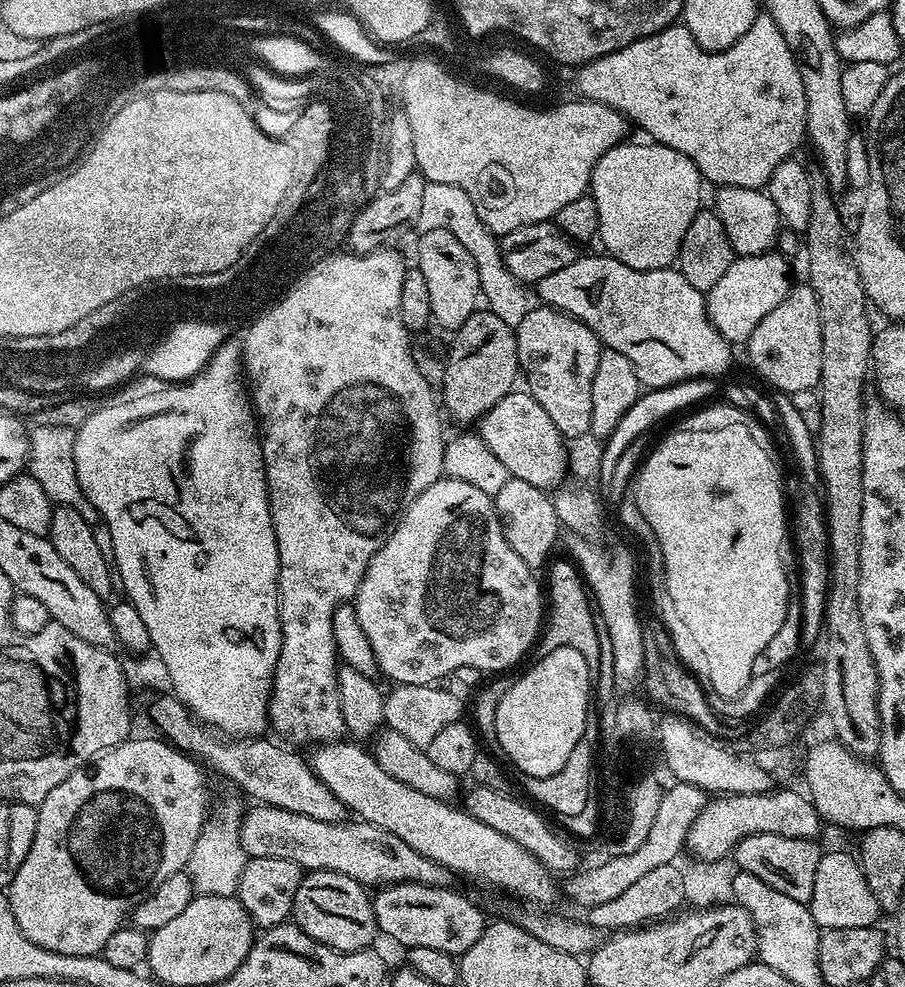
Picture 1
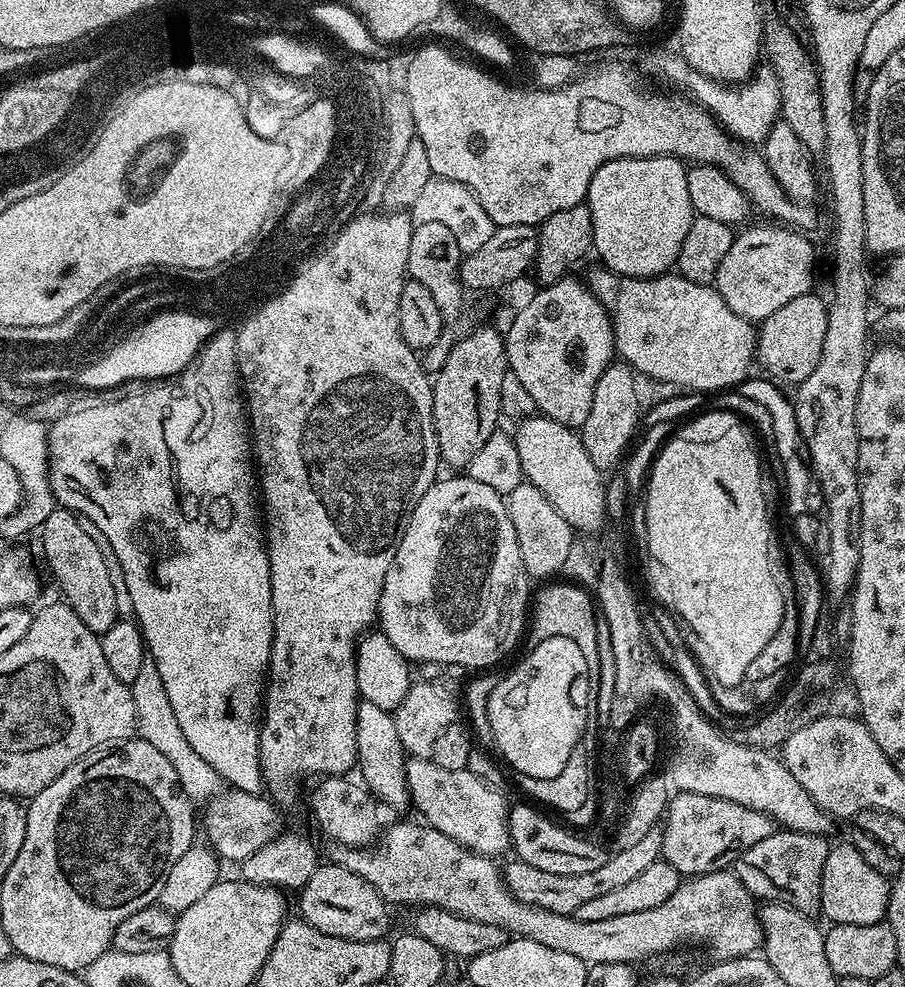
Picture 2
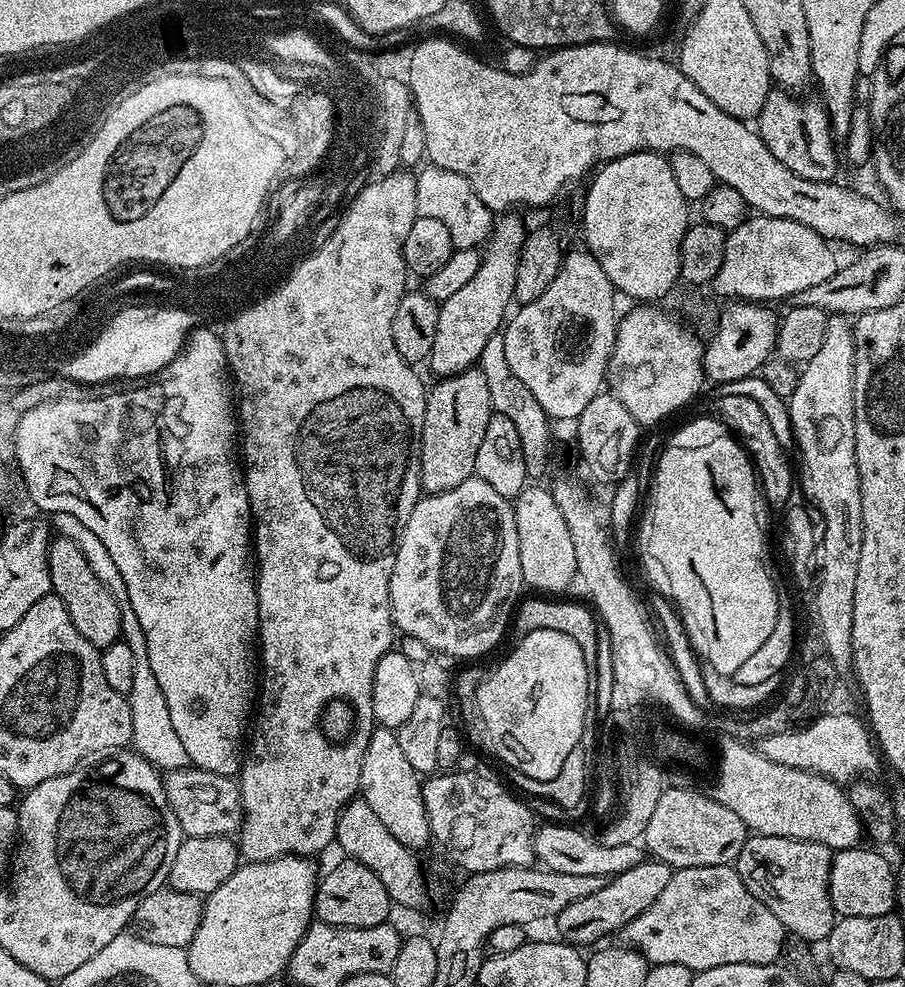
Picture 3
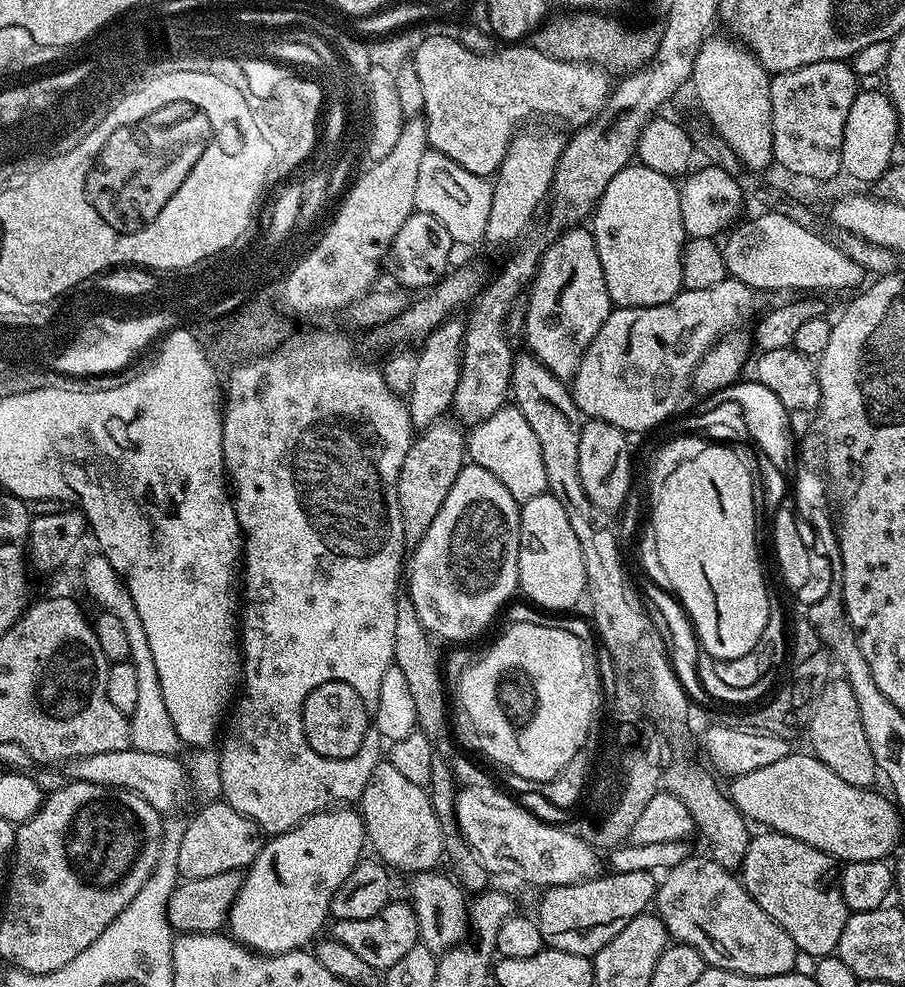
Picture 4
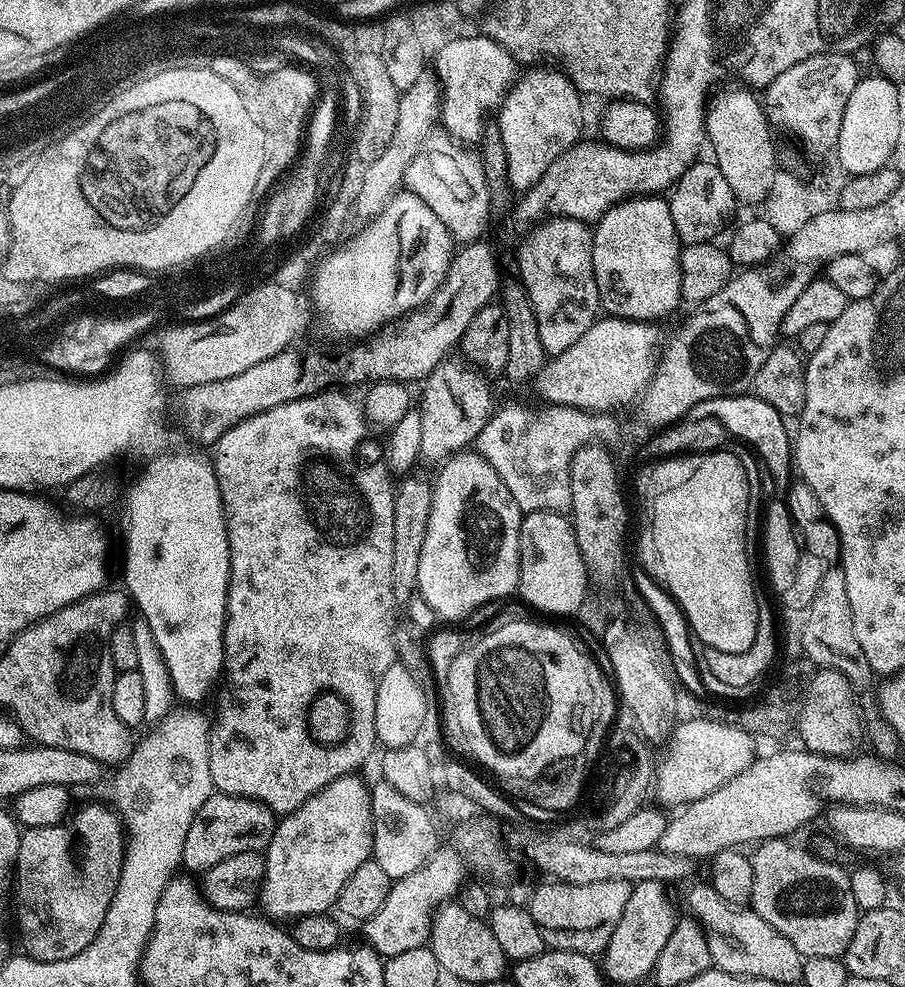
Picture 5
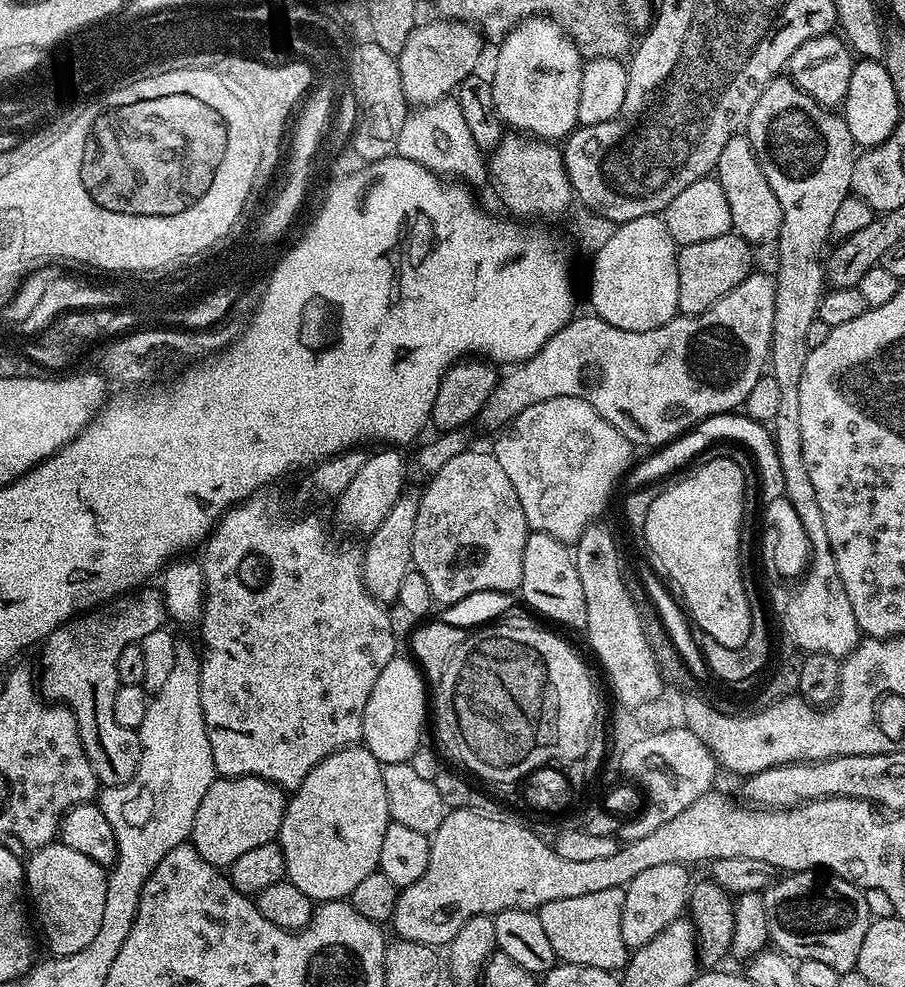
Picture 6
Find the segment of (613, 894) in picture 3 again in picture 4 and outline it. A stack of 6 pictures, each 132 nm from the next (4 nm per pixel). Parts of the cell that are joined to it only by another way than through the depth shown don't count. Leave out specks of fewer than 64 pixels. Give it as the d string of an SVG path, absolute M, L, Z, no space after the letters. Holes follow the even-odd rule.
M634 870L634 874L609 871L607 875L597 874L576 884L543 889L541 896L544 897L540 900L540 909L534 912L534 919L542 930L547 947L591 958L621 932L626 922L649 911L658 887L653 873L642 870Z

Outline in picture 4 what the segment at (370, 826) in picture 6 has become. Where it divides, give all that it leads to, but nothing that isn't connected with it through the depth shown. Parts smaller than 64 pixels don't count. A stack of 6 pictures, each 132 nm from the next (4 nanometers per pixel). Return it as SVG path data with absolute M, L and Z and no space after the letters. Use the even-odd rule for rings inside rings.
M333 806L316 812L297 828L271 837L244 872L242 890L238 890L238 898L228 915L227 927L232 939L265 956L294 952L311 945L321 935L320 927L323 926L324 919L329 919L332 899L338 886L346 882L350 870L354 870L354 866L360 863L365 855L364 848L366 852L364 819L352 806Z

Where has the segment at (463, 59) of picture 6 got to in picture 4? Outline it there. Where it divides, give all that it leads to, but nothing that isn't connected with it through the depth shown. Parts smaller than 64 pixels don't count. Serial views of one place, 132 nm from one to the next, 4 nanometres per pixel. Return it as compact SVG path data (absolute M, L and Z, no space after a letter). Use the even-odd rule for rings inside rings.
M420 118L405 119L394 150L382 162L368 164L365 172L351 181L339 201L343 209L340 219L336 218L320 248L296 268L294 279L285 283L290 313L307 317L319 309L335 308L358 294L363 296L376 283L382 272L379 260L389 255L402 222L412 216L416 207L414 186L418 186L418 165L422 163L422 154L429 150L427 123Z

